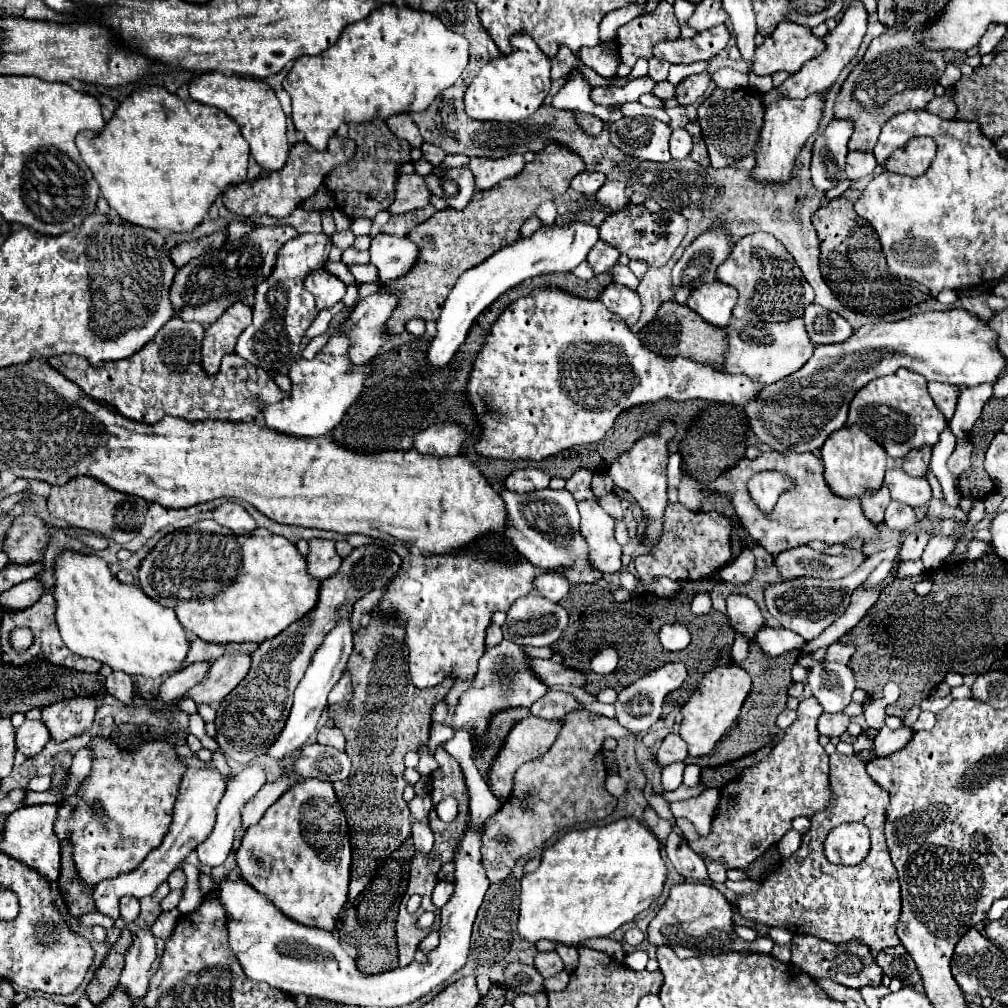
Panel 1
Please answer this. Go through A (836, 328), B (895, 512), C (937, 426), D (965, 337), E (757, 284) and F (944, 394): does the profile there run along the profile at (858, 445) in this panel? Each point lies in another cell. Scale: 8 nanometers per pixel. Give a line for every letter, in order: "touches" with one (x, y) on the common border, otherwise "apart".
A: apart
B: apart
C: touches (870, 437)
D: touches (830, 436)
E: apart
F: apart

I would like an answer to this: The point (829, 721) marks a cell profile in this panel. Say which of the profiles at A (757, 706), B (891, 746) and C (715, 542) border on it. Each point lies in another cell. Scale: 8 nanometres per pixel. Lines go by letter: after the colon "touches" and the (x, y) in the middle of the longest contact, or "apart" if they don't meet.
A: apart
B: apart
C: apart

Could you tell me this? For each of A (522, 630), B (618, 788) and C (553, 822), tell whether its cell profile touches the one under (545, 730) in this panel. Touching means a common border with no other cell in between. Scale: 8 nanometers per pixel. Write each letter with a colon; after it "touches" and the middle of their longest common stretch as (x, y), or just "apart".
A: apart
B: apart
C: touches (531, 760)

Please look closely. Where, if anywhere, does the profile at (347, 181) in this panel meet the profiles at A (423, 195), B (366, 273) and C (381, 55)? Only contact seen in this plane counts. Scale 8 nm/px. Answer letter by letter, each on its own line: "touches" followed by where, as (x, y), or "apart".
A: touches (394, 191)
B: apart
C: touches (368, 121)

